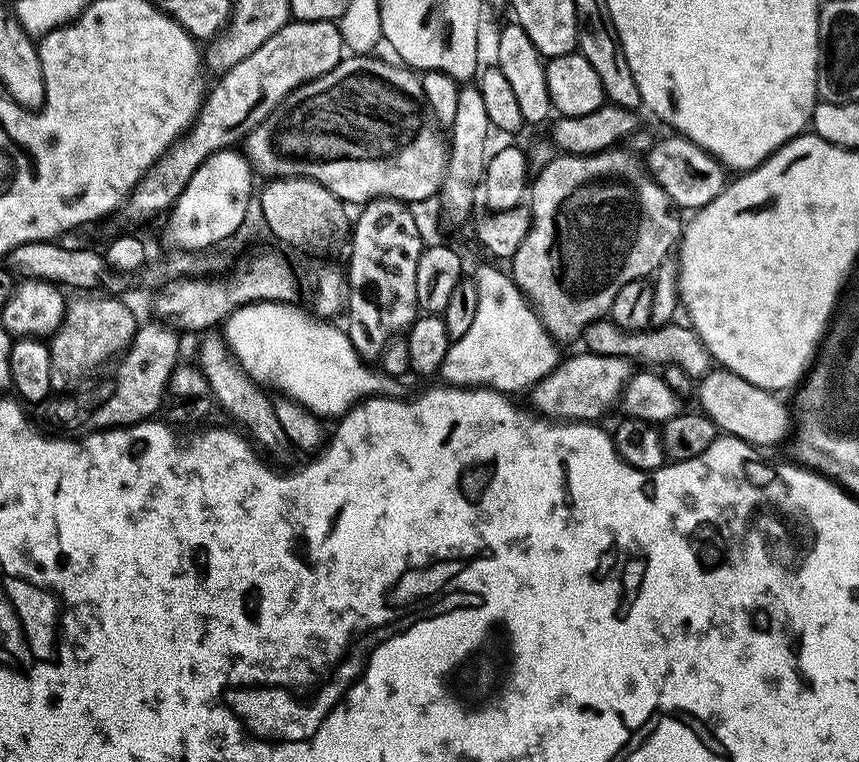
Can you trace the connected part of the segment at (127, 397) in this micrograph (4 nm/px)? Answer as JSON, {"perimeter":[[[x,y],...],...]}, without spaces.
{"perimeter":[[[163,322],[155,323],[141,323],[137,327],[134,338],[126,349],[126,355],[119,361],[120,381],[113,386],[112,393],[97,408],[88,412],[89,429],[125,428],[131,424],[139,424],[141,420],[153,419],[157,415],[156,411],[165,407],[170,374],[181,359],[181,337],[177,329]]]}

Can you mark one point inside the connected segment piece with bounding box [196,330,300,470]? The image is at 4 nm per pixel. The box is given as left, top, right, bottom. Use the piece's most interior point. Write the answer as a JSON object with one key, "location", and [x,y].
{"location":[233,389]}

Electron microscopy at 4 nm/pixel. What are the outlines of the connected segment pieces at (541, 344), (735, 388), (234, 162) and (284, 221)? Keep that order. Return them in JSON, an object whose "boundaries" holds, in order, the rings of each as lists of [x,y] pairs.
{"boundaries":[[[[495,263],[484,264],[474,273],[478,286],[478,311],[470,330],[462,334],[462,338],[453,340],[446,350],[446,362],[442,362],[438,376],[445,385],[453,388],[493,388],[495,392],[505,394],[527,393],[546,374],[553,372],[560,365],[561,345],[545,330],[540,315],[528,303],[528,299],[520,293],[520,287],[514,283],[511,275],[504,272]]],[[[714,366],[705,376],[699,377],[694,396],[700,399],[699,411],[709,416],[721,433],[737,436],[761,450],[767,450],[771,444],[780,444],[785,439],[784,444],[793,431],[793,413],[787,403],[784,405],[780,401],[777,393],[754,386],[746,382],[746,378],[738,378],[738,374],[729,368]]],[[[231,147],[210,154],[206,158],[206,162],[202,162],[202,166],[198,166],[198,170],[194,170],[190,182],[186,182],[181,196],[178,197],[167,213],[167,216],[169,215],[168,221],[164,224],[164,240],[169,244],[167,247],[177,252],[203,253],[208,250],[204,248],[212,248],[215,244],[230,239],[243,226],[244,219],[248,216],[248,207],[251,204],[253,207],[254,188],[252,192],[252,179],[254,179],[252,163],[243,151]]],[[[282,176],[272,178],[267,181],[264,189],[258,192],[258,208],[264,215],[264,224],[281,240],[284,244],[289,244],[292,248],[336,248],[340,243],[347,241],[350,236],[350,216],[349,209],[345,201],[339,200],[334,193],[326,190],[318,182],[314,182],[305,176]]]]}

